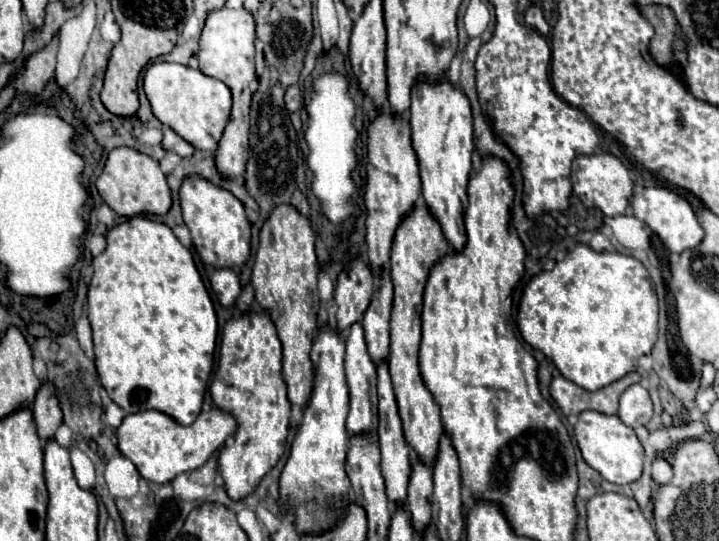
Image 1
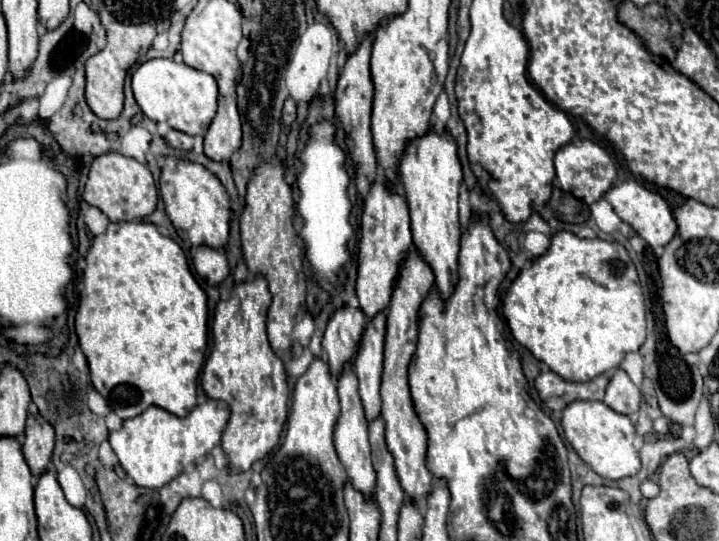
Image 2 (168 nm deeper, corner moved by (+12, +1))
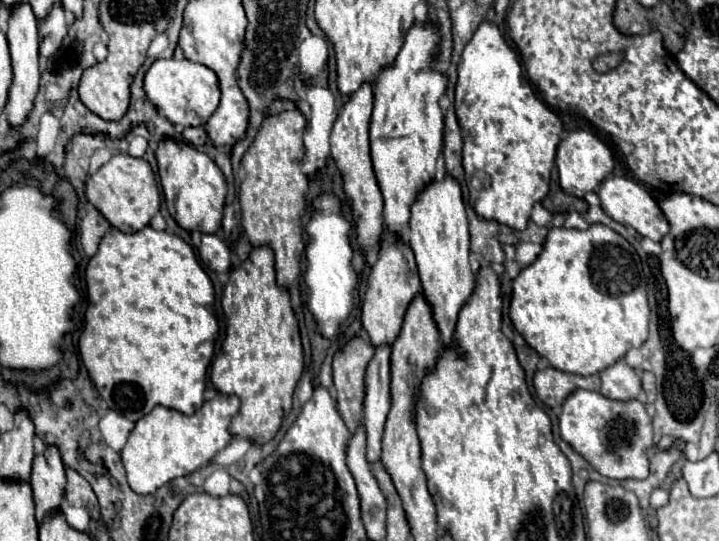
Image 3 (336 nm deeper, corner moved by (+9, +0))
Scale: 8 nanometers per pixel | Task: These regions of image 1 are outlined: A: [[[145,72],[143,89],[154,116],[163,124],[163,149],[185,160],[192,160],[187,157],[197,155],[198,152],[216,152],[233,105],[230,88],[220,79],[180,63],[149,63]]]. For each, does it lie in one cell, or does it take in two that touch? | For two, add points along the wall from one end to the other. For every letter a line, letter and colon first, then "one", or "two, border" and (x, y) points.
A: two, border (163, 126), (171, 127), (198, 151)

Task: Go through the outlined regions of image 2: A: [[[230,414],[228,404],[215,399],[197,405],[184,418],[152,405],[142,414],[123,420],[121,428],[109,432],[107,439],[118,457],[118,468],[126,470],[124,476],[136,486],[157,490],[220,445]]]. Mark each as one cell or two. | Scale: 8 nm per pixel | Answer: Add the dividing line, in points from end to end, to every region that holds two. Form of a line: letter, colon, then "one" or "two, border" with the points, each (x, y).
A: one

